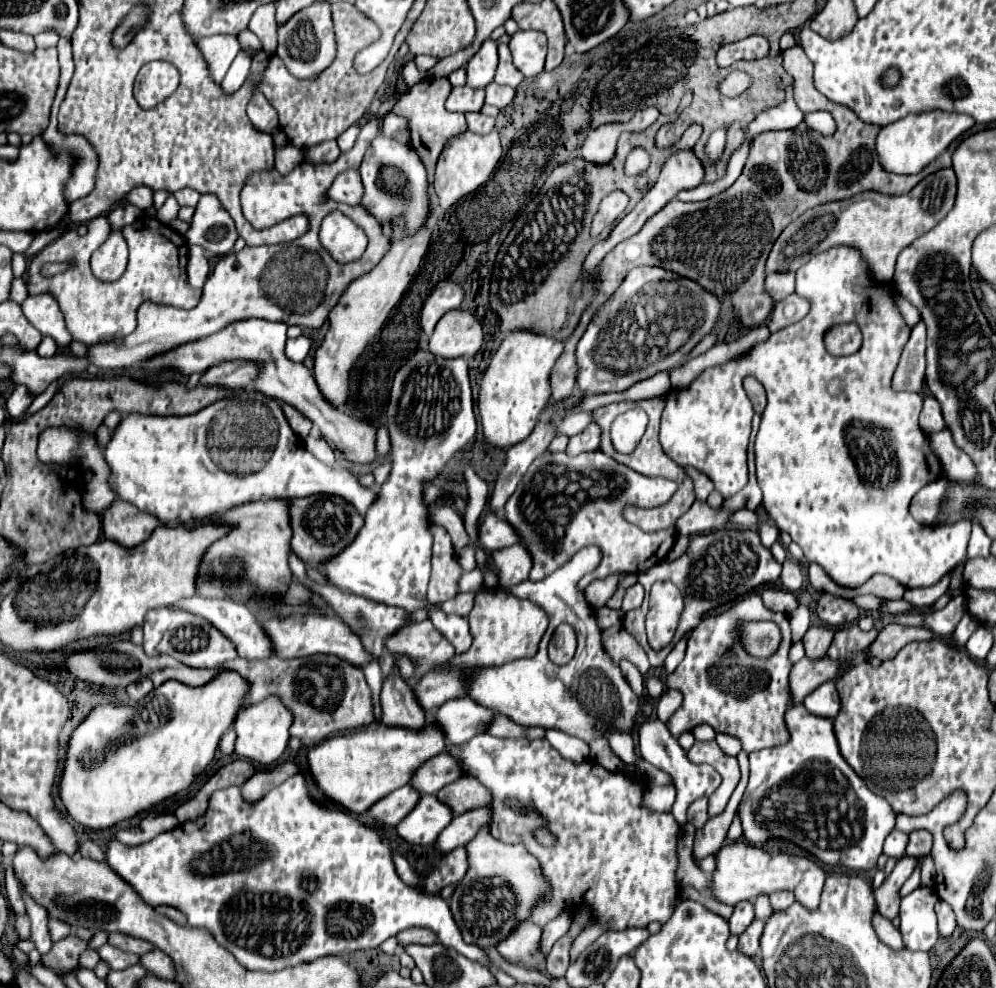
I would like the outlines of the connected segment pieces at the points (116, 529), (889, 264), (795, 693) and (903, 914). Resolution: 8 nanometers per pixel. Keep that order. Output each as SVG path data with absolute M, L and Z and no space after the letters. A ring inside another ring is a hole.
M116 499L110 509L102 515L102 531L104 537L116 541L118 545L132 549L144 543L156 527L164 525L158 517L150 513L142 513L136 505L130 505L122 499Z
M950 167L928 175L906 195L890 197L866 191L852 197L848 205L844 205L844 201L824 203L820 207L806 211L786 227L786 233L782 235L784 243L780 243L778 237L776 245L768 255L766 273L798 271L798 267L808 263L814 255L836 245L846 245L862 253L862 259L868 265L868 275L872 279L876 279L878 283L888 283L888 279L894 275L894 265L900 251L908 247L914 239L930 231L940 219L944 219L946 211L952 209L954 199L956 177Z
M806 657L800 659L798 663L792 665L790 671L790 701L794 705L802 703L808 693L822 685L822 681L834 679L836 671L838 663L834 663L828 657L824 657L822 661L806 661Z
M918 887L900 903L900 933L906 949L930 951L938 941L934 903L938 895L932 887Z

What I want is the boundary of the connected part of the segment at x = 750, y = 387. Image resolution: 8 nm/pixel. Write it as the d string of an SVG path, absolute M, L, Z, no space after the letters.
M746 377L744 379L744 391L748 393L748 397L754 405L754 411L762 413L766 407L766 391L764 391L762 383L758 383L754 377Z

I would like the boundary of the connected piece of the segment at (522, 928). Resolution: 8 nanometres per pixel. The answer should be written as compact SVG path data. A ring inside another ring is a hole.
M520 921L512 933L496 945L496 951L506 957L510 963L522 963L538 971L544 969L546 961L534 963L534 949L538 949L538 937L542 929L530 921Z

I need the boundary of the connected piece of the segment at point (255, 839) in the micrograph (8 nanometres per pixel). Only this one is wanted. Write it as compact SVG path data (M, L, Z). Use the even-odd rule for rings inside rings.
M300 773L294 775L294 777L290 777L282 785L274 787L258 803L246 803L242 799L242 795L240 795L240 787L220 789L220 791L216 791L212 795L208 813L204 813L200 819L188 821L184 825L178 825L176 829L166 831L166 833L154 837L152 841L148 841L144 845L126 847L118 839L112 839L108 843L108 847L106 847L106 863L138 893L138 897L142 897L144 903L148 903L152 907L172 905L172 907L180 909L188 917L188 925L190 927L204 927L204 929L208 929L214 935L214 939L218 941L218 945L222 945L224 949L228 949L238 959L240 965L244 965L246 969L252 969L252 971L280 971L280 969L286 969L286 967L296 967L300 963L314 961L314 959L324 957L324 955L342 955L342 953L348 953L348 951L372 949L372 947L378 947L388 937L394 937L396 933L400 933L406 927L426 927L432 933L436 933L436 937L438 937L438 941L442 945L446 945L450 949L456 949L458 953L462 953L470 961L478 961L480 965L486 965L486 967L492 967L494 965L494 961L488 957L488 951L486 949L482 949L478 945L464 943L458 925L454 925L450 907L448 907L448 903L442 897L438 897L438 895L424 895L422 891L412 889L412 887L408 887L406 883L400 881L400 877L398 877L398 873L394 869L390 845L376 831L368 829L366 825L362 825L356 817L348 815L346 811L332 811L332 809L324 809L318 803L314 803L308 797L304 775L300 775ZM298 905L300 905L300 937L292 937L292 931L286 925L294 923L292 917L294 917L294 911L298 909Z

